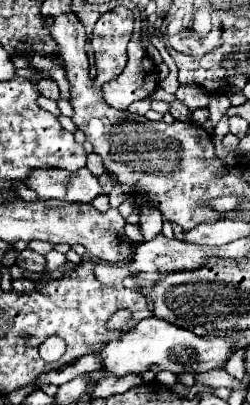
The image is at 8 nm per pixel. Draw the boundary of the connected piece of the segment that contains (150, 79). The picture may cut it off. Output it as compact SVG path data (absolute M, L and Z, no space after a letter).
M134 35L128 43L128 63L114 81L102 85L104 101L114 109L126 109L132 101L146 99L158 87L158 69L140 47L140 37Z

